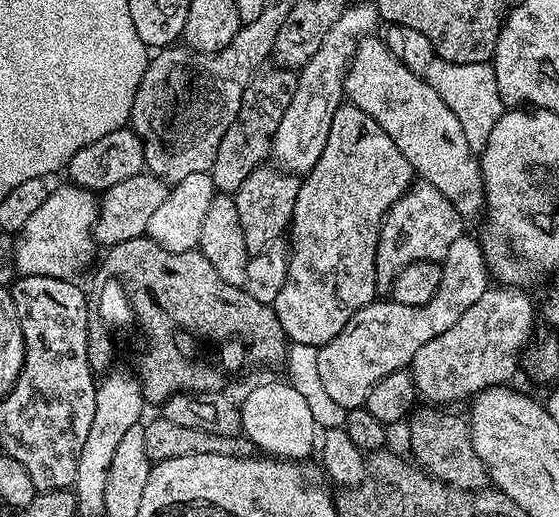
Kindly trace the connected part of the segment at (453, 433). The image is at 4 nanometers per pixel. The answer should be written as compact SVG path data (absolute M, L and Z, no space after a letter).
M440 407L417 408L411 414L408 425L408 437L412 440L412 453L415 464L424 472L432 474L438 481L453 489L486 489L490 478L488 469L478 459L478 451L474 451L472 430L469 422Z

